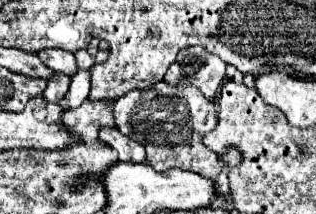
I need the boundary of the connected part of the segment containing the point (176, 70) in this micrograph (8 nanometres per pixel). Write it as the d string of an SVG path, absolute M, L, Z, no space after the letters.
M190 46L180 50L176 62L168 68L164 82L168 86L194 86L198 88L208 100L214 100L216 92L222 88L226 78L226 64L206 52L202 46Z

